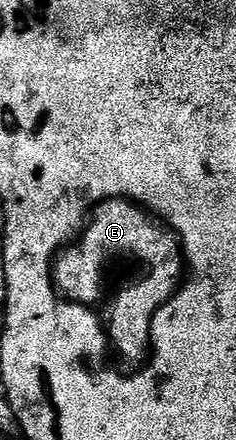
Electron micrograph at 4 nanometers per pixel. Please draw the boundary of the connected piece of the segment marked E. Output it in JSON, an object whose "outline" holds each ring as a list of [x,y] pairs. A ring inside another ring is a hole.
{"outline":[[[108,199],[94,208],[77,240],[65,248],[52,264],[52,282],[69,302],[94,305],[102,295],[102,278],[106,275],[106,266],[113,259],[135,259],[138,262],[138,267],[142,270],[138,279],[132,280],[127,287],[119,289],[118,296],[110,303],[110,312],[104,315],[109,346],[113,350],[115,347],[119,357],[127,359],[128,362],[134,363],[133,365],[141,364],[149,356],[152,321],[160,308],[174,296],[184,275],[184,256],[177,238],[165,226],[162,228],[157,225],[162,226],[155,222],[141,206],[125,199]]]}

